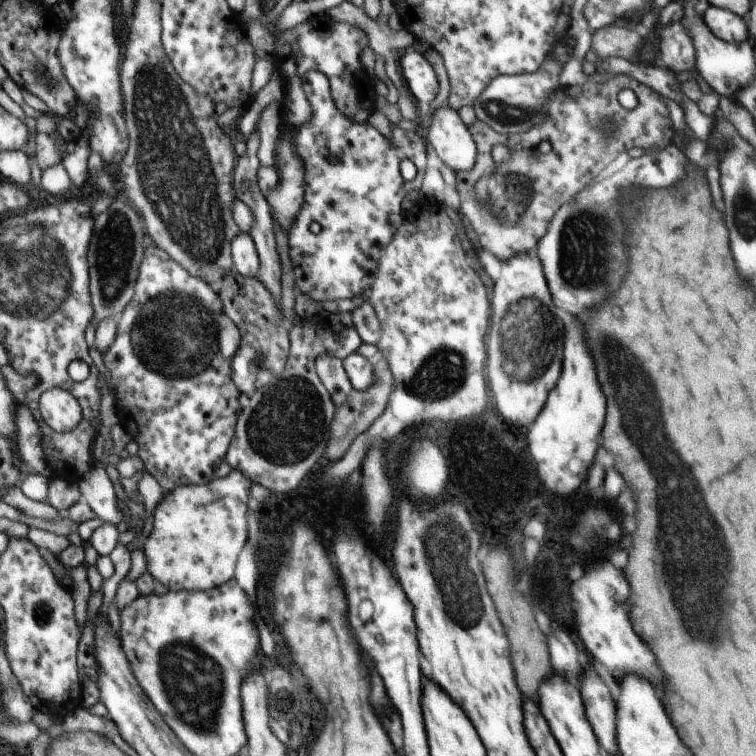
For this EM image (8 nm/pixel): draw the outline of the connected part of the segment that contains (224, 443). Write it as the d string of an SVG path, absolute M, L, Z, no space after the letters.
M148 246L146 257L140 266L138 285L134 294L134 300L126 306L122 316L117 320L117 336L109 350L103 354L103 362L110 372L111 380L117 399L117 411L119 423L138 444L138 456L143 462L144 470L148 471L164 491L164 494L177 489L181 485L204 485L215 478L215 468L226 460L227 449L233 442L235 424L235 412L241 410L237 398L237 387L229 376L229 360L235 349L239 346L240 332L235 323L227 316L224 302L216 287L210 285L197 275L191 274L182 264L171 258L170 254L161 247Z

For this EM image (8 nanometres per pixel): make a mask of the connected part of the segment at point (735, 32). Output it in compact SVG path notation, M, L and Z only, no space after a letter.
M708 5L702 14L702 21L713 36L726 43L742 43L748 40L747 25L739 15L731 11Z

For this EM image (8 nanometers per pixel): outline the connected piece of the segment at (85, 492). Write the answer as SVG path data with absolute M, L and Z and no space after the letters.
M94 462L79 485L83 499L91 505L98 518L115 525L121 522L123 514L117 509L117 490L103 462Z

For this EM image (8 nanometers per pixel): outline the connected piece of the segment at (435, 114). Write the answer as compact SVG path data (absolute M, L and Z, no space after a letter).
M447 104L435 108L427 120L426 127L419 125L418 131L427 139L434 160L443 163L455 173L469 170L476 157L476 146L468 127L455 109Z

